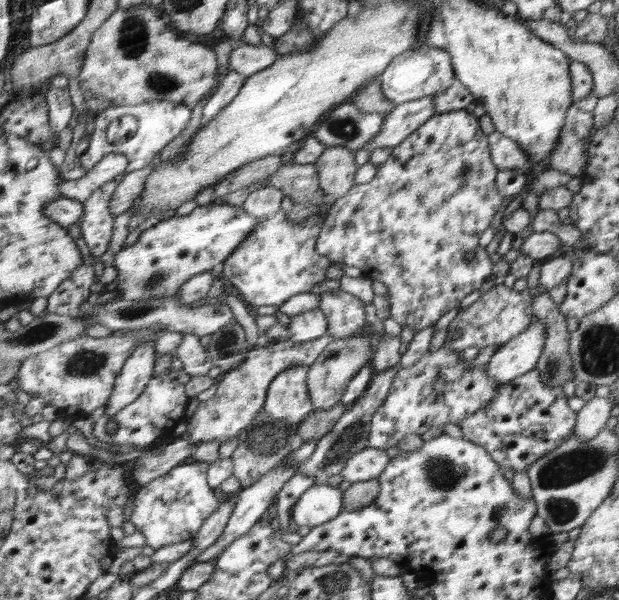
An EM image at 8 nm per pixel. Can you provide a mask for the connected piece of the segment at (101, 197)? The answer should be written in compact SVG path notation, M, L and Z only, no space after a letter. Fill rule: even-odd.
M118 180L104 183L98 191L90 197L86 205L87 217L80 225L83 243L100 258L107 250L114 233L116 216L110 213L110 201L118 187Z

